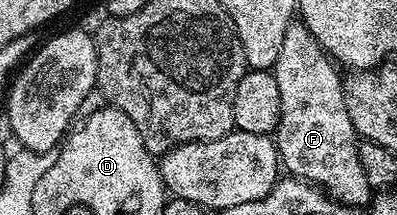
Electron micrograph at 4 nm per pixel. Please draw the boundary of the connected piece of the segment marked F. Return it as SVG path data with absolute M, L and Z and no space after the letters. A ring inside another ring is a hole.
M292 20L284 32L279 58L272 72L276 87L280 87L276 144L285 172L321 187L336 199L369 198L372 186L358 158L359 142L342 98L343 74L338 74L339 66L301 20Z

